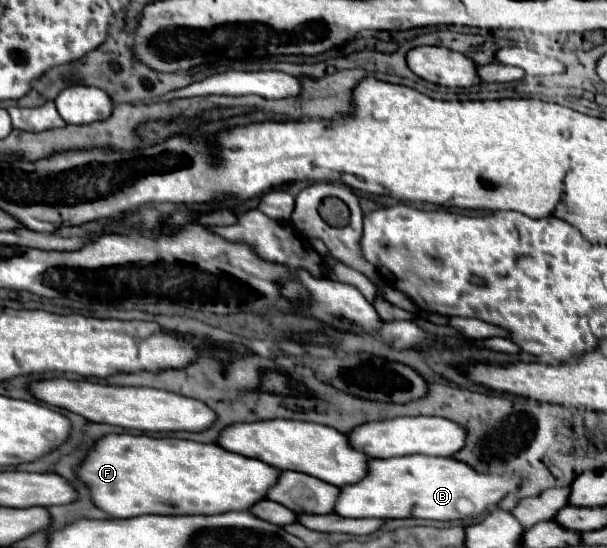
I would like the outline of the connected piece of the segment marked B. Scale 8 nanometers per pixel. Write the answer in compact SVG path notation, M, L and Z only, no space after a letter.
M407 455L395 459L371 459L369 475L355 483L341 487L335 513L341 517L379 517L379 519L435 519L435 521L453 521L453 519L471 519L479 517L493 505L497 505L505 495L513 493L519 487L519 475L483 475L467 463L459 463L453 457L427 457L427 455Z

